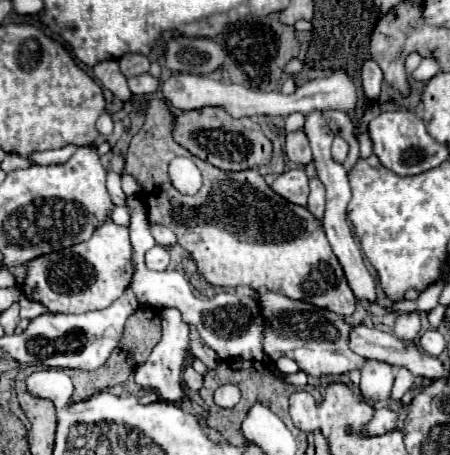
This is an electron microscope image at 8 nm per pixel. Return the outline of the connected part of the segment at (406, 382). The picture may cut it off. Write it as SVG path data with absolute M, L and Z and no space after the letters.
M396 366L394 368L394 376L396 376L396 380L394 380L394 388L392 388L392 396L390 398L392 400L400 400L404 396L404 392L414 384L416 376L404 366Z

